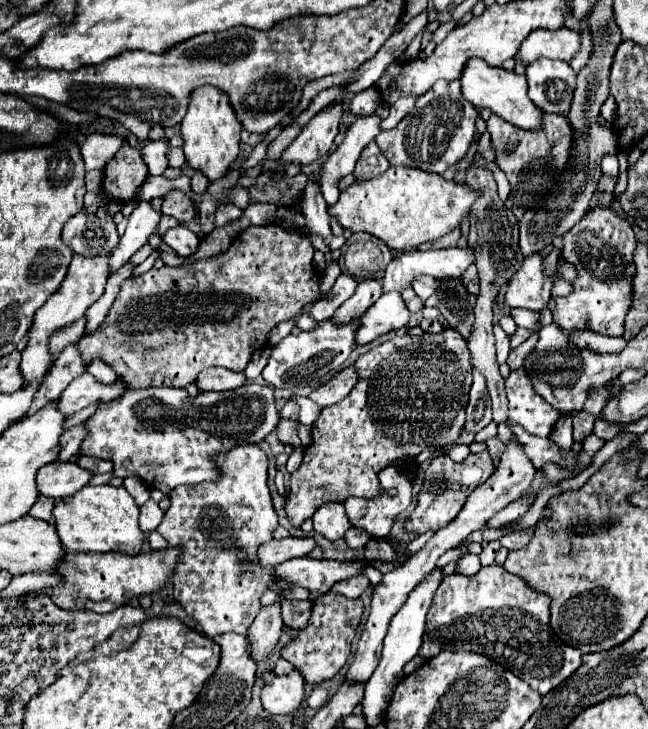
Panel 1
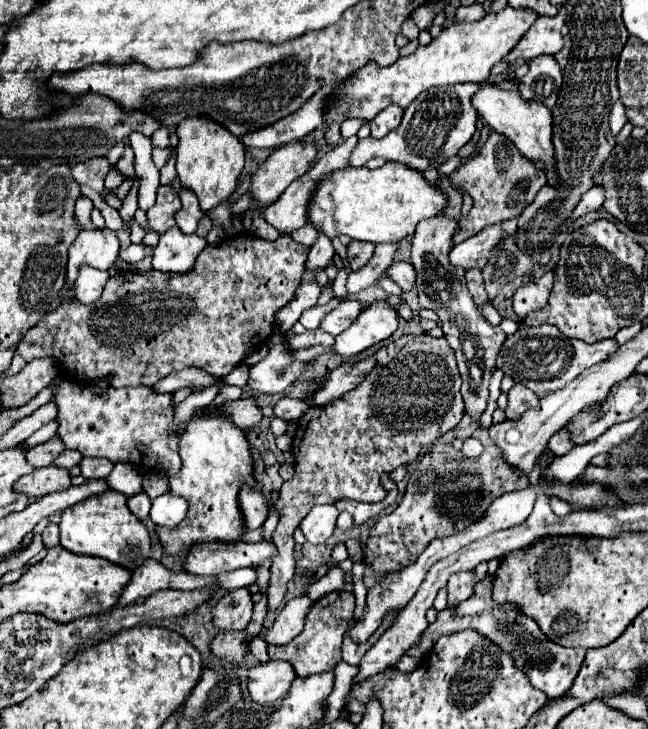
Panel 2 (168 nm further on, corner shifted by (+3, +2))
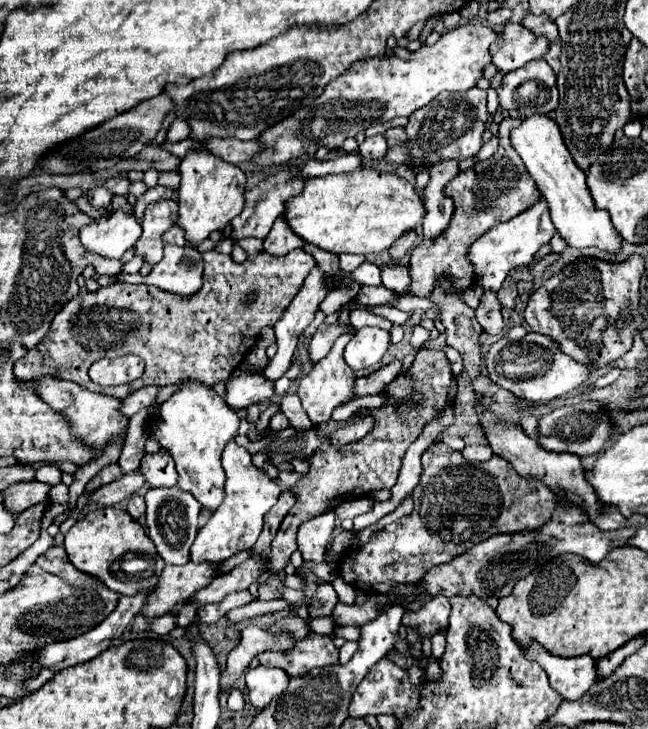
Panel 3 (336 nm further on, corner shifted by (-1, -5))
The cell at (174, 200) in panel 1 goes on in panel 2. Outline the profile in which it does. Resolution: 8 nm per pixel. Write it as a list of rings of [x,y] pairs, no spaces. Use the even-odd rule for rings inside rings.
[[[160,186],[154,206],[150,206],[146,210],[150,230],[154,230],[158,234],[164,234],[166,230],[170,230],[176,224],[174,214],[178,210],[180,210],[180,196],[178,196],[178,192],[172,186]]]

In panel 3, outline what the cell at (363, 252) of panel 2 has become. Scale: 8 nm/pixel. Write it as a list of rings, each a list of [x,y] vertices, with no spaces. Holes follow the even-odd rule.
[[[352,283],[350,287],[342,287],[342,289],[334,289],[326,295],[326,299],[320,303],[320,311],[324,311],[326,315],[338,311],[344,303],[348,303],[352,297],[356,297],[356,293],[360,291],[360,283]]]

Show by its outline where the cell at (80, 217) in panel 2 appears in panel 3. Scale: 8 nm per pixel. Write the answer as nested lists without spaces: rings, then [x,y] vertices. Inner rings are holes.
[[[94,187],[88,191],[88,203],[96,209],[100,209],[102,205],[108,205],[112,199],[112,193],[108,189],[102,189],[102,187]]]

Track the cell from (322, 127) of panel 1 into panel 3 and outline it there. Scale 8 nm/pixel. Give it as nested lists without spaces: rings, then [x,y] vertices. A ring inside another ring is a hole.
[[[288,167],[288,169],[282,169],[282,171],[266,177],[252,189],[246,189],[246,205],[244,205],[242,213],[236,219],[232,219],[232,237],[234,239],[242,239],[242,237],[266,239],[276,217],[284,213],[286,201],[304,189],[306,179],[302,179],[298,173],[300,173],[300,167]]]

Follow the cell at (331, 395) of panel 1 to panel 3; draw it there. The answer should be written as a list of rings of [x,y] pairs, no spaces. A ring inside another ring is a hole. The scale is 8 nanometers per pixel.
[[[392,361],[386,367],[380,367],[372,375],[358,377],[356,379],[356,397],[366,397],[366,395],[380,395],[384,387],[402,371],[402,361]]]

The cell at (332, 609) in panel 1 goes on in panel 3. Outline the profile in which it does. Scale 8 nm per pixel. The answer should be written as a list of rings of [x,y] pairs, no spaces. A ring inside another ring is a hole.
[[[308,633],[308,639],[296,643],[292,651],[284,653],[260,653],[260,665],[264,667],[280,667],[290,677],[300,677],[312,671],[314,667],[326,667],[338,663],[338,647],[332,643],[332,637],[320,633]]]

